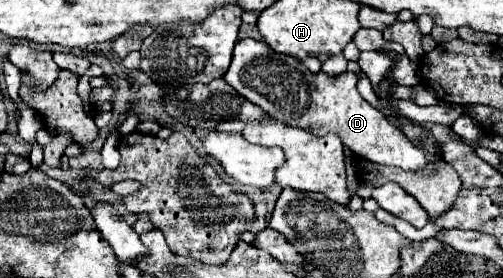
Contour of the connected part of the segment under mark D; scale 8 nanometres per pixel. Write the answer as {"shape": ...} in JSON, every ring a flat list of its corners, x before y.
{"shape":[[246,37,236,41,232,63,224,73,224,81,250,103,268,111,274,119,280,119,292,127,314,131,320,137,334,131,342,143,362,159,394,165,406,171,416,171,426,165,424,153,416,149,380,109,362,99,362,95,356,91,356,73,346,71,336,77,330,77,324,71,310,73,300,59,274,53,274,49,270,49,264,41]]}

